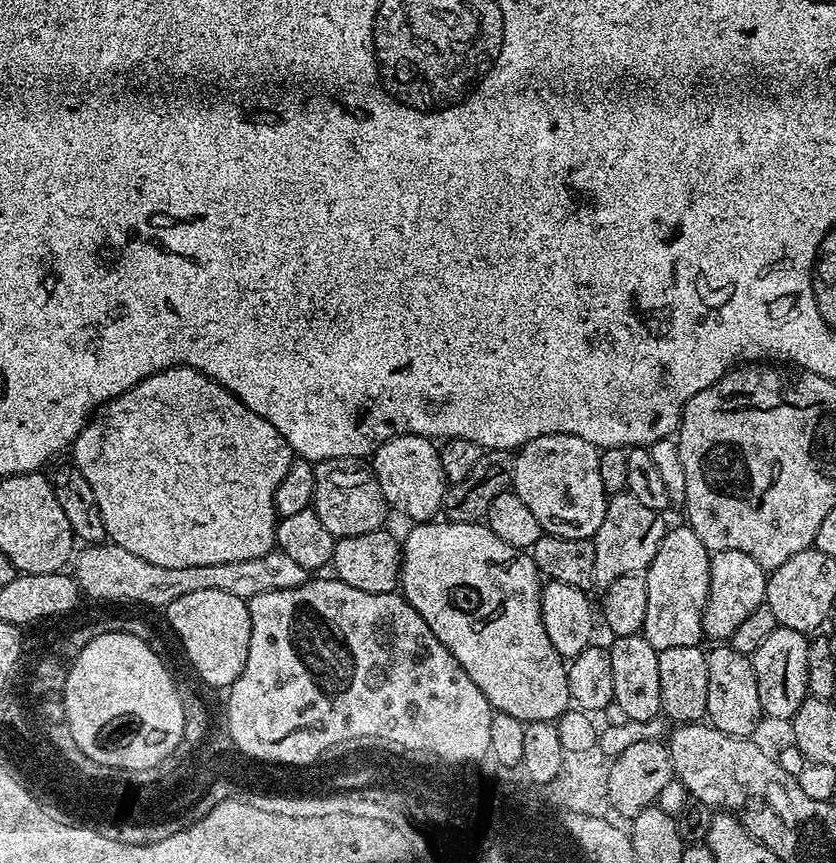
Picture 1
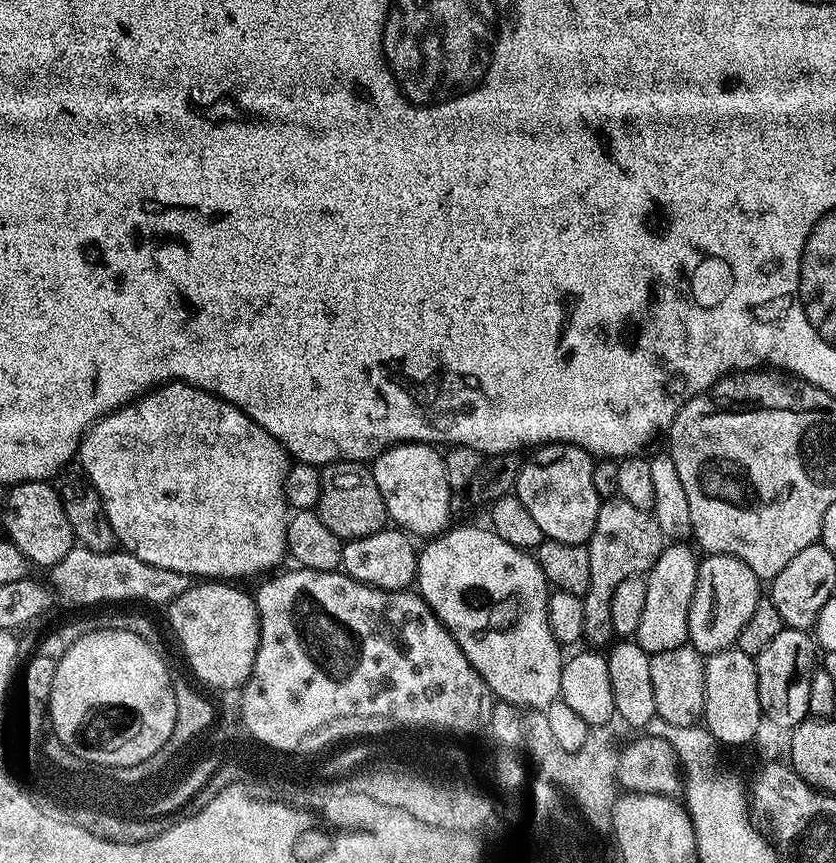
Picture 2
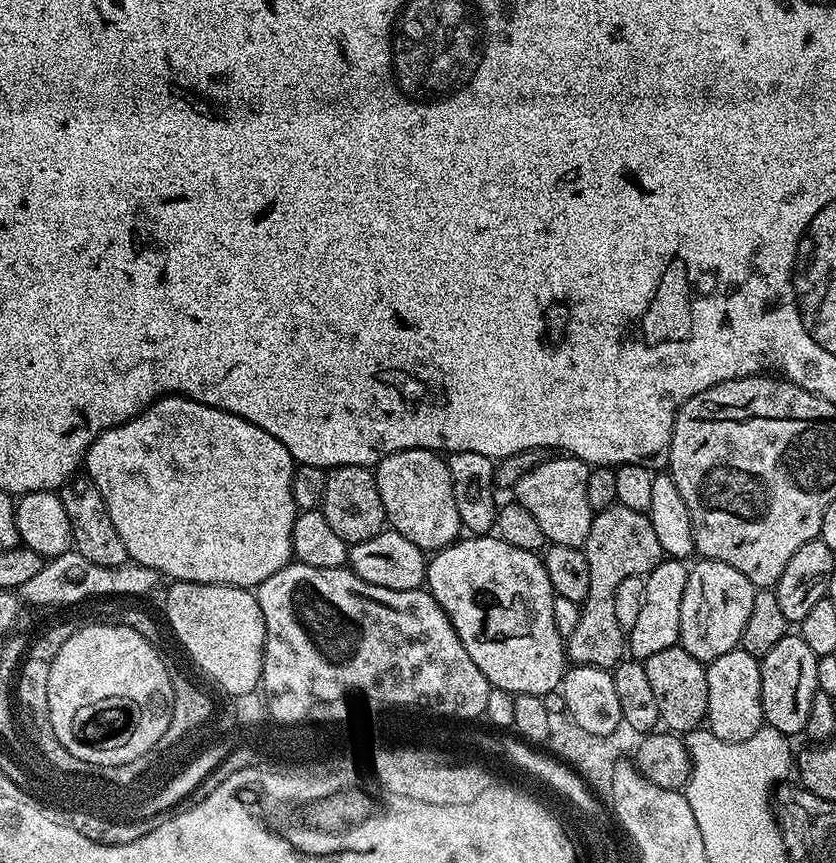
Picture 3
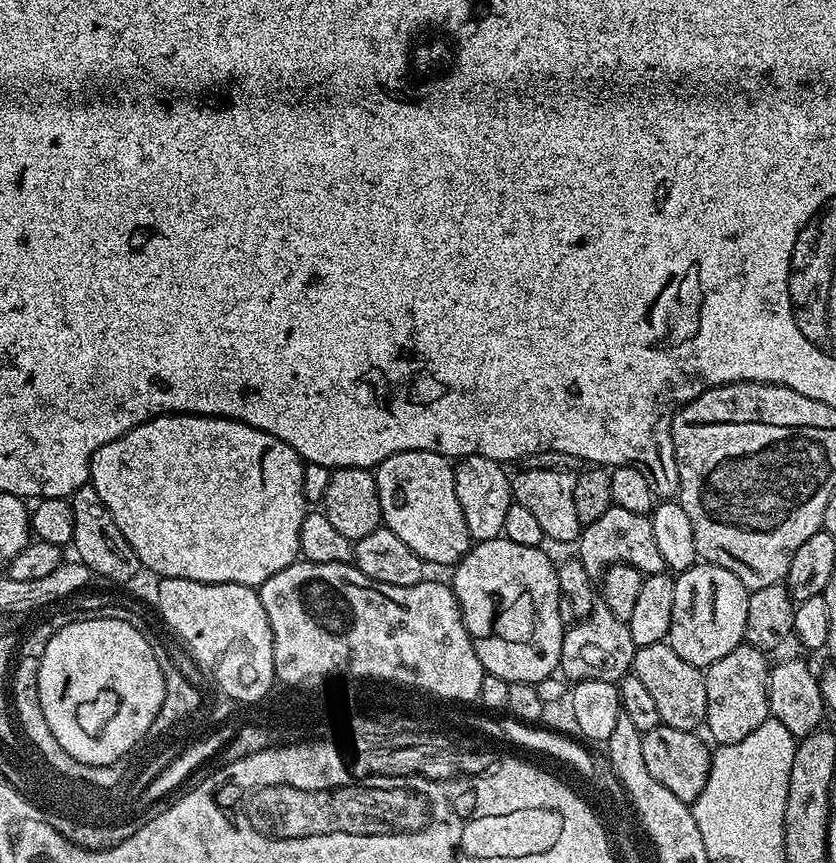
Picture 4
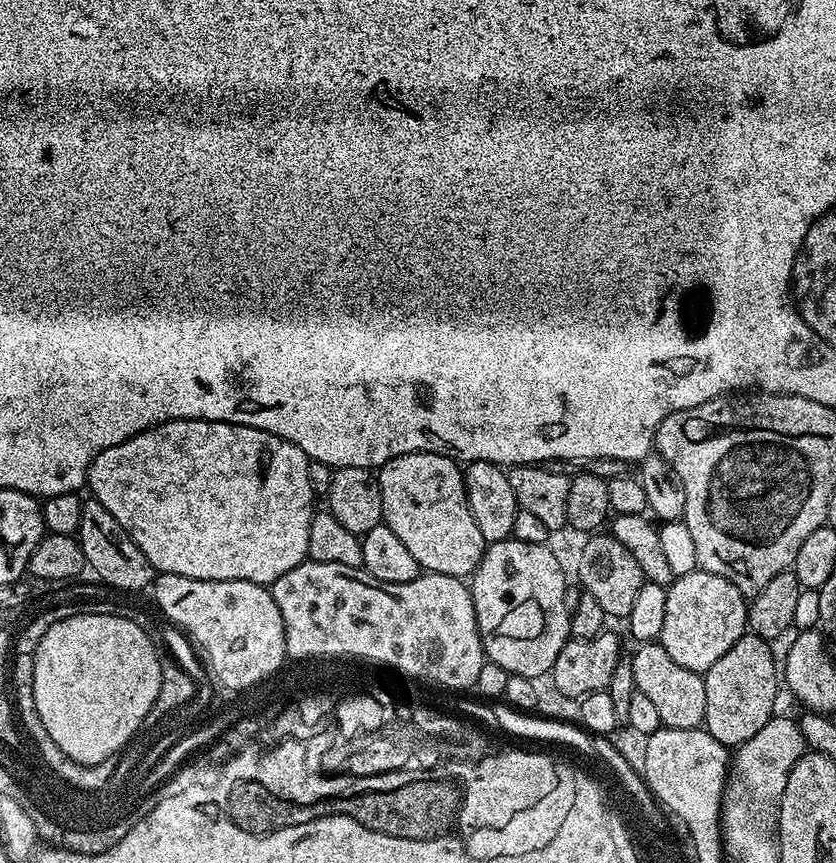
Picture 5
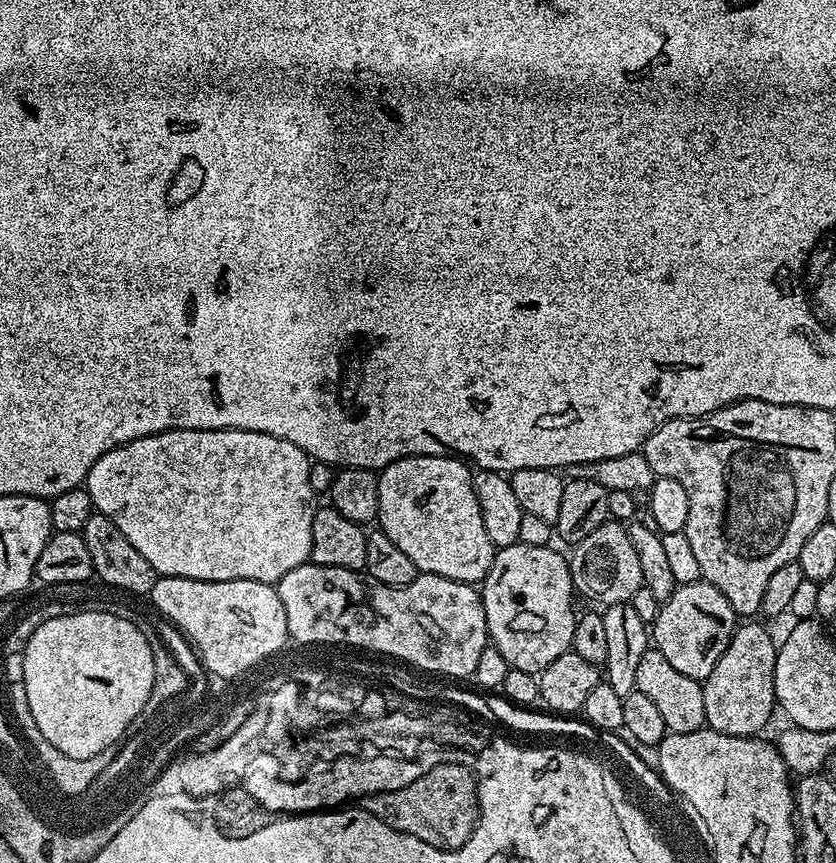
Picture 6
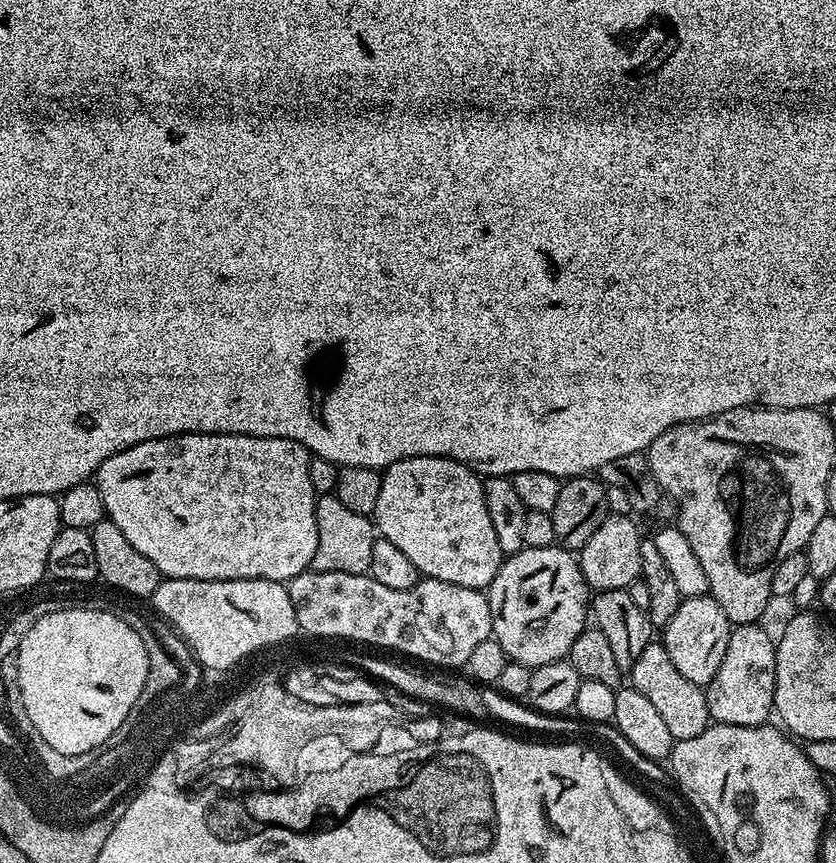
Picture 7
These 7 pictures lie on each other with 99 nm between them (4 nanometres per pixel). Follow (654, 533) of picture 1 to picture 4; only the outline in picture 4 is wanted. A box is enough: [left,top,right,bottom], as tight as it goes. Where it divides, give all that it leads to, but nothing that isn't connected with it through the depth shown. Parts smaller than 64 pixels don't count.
[559,506,665,682]

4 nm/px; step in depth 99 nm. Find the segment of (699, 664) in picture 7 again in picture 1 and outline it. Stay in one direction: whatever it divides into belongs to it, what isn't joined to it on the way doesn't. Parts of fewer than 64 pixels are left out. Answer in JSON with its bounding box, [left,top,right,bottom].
[702,550,768,642]

